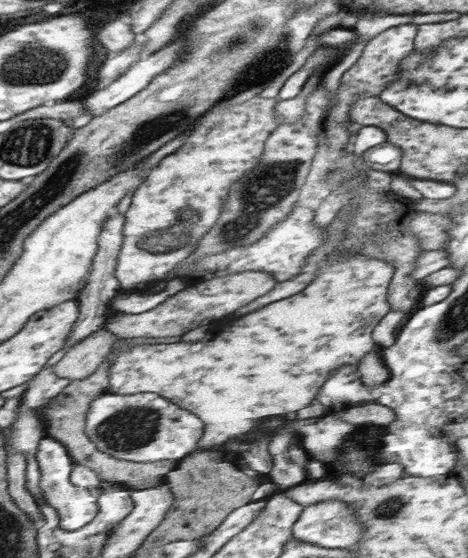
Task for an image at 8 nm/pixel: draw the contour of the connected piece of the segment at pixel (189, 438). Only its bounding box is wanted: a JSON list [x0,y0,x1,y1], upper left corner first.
[87,393,203,463]

